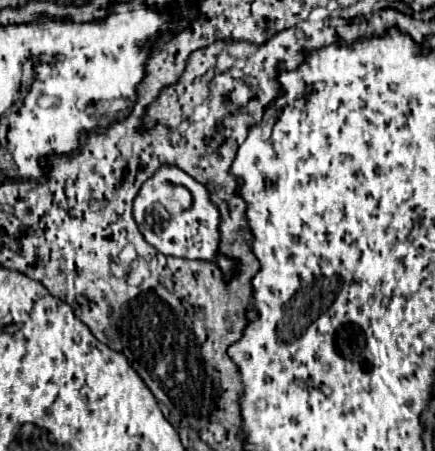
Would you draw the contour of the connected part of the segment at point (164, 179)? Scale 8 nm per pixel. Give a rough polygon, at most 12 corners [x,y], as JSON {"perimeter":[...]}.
{"perimeter":[[177,166],[133,200],[143,238],[165,256],[215,262],[219,210]]}

